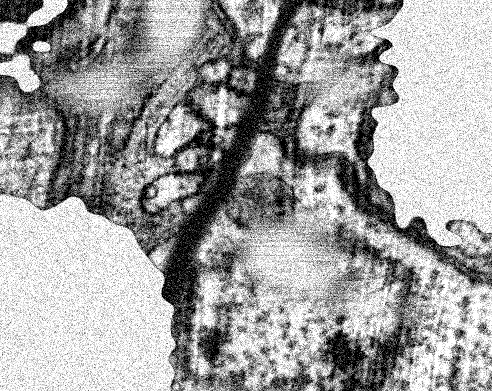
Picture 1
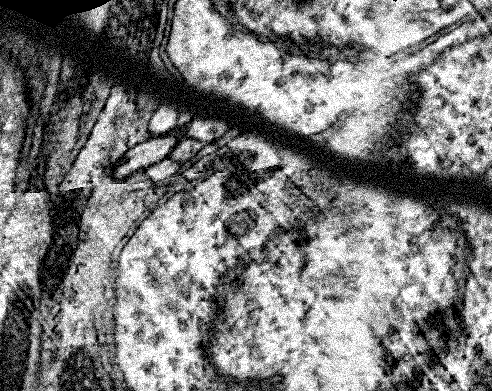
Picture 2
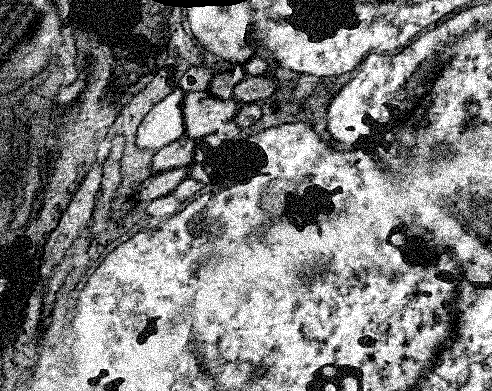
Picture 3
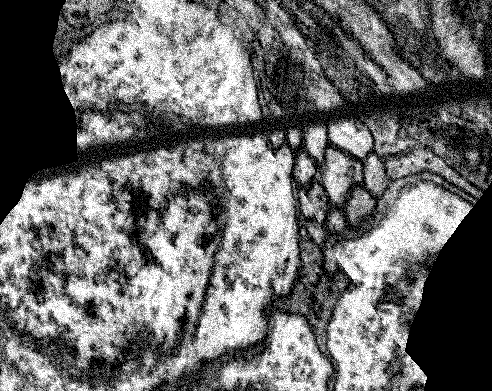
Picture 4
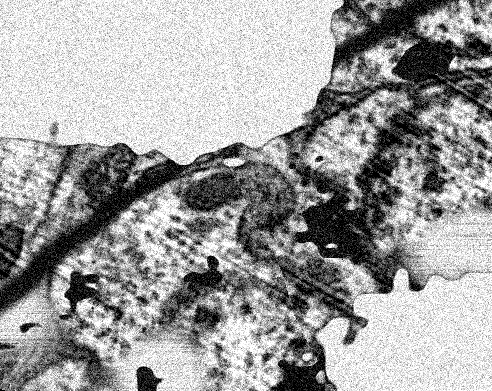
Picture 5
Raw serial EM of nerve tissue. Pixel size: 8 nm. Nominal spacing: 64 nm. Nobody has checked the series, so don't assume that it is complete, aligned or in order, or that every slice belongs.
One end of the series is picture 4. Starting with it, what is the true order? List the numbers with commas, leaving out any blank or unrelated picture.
4, 3, 2, 1, 5

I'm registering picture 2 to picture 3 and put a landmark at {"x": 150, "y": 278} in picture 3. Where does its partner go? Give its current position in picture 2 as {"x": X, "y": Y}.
{"x": 185, "y": 241}

